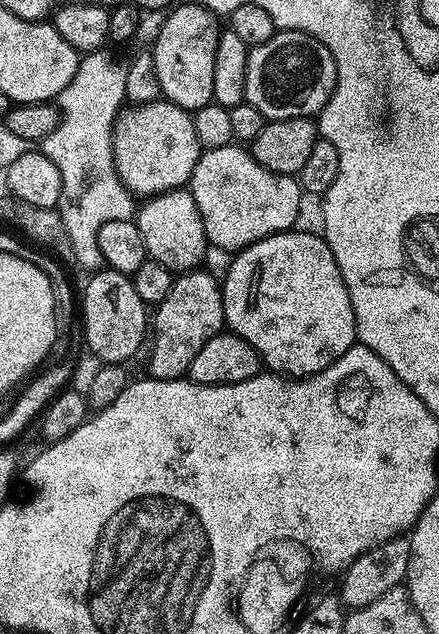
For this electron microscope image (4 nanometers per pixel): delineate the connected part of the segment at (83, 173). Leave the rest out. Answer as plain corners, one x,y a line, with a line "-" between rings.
103,50
90,52
80,59
73,81
69,82
69,86
57,98
57,106
62,114
58,128
41,142
41,151
61,173
61,198
58,200
56,211
73,246
74,263
87,269
87,272
98,271
104,265
101,250
97,245
97,230
107,222
130,220
135,214
134,197
120,182
115,151
112,148
114,125
126,101
124,92
127,70
122,63
119,65
113,62
105,53

